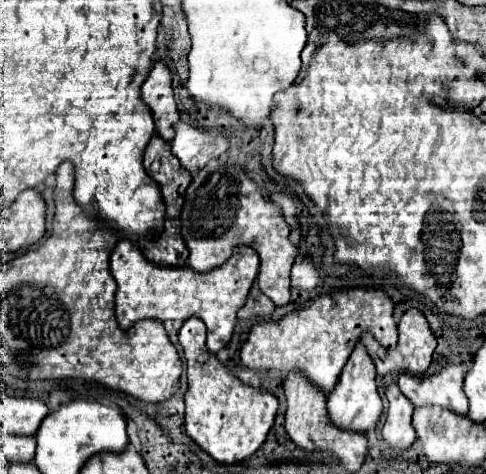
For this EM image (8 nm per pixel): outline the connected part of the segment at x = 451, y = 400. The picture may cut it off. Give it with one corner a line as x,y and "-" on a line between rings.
457,364
457,366
445,366
433,376
401,374
397,384
403,396
407,396
407,400
415,408
423,404
431,404
431,406
451,408
453,412
467,416
469,400
463,392
465,374
467,374
467,366

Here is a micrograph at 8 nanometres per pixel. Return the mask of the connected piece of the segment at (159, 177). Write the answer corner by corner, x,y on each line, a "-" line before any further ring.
159,136
151,138
143,156
143,166
145,172
159,184
161,194
165,198
165,206
181,208
181,198
185,196
191,176
187,170
181,168
179,160
171,154
169,144
165,140
161,140

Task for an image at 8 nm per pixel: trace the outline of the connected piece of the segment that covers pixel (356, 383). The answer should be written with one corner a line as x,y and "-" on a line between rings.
361,344
355,346
355,352
349,356
335,390
327,396
327,410
329,410
331,424
339,430
365,434
371,428
375,428
383,408
381,408
381,396
377,392
377,382
375,382
375,366

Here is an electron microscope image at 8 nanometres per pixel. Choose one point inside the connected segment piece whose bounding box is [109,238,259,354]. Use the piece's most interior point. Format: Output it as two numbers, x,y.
144,291

